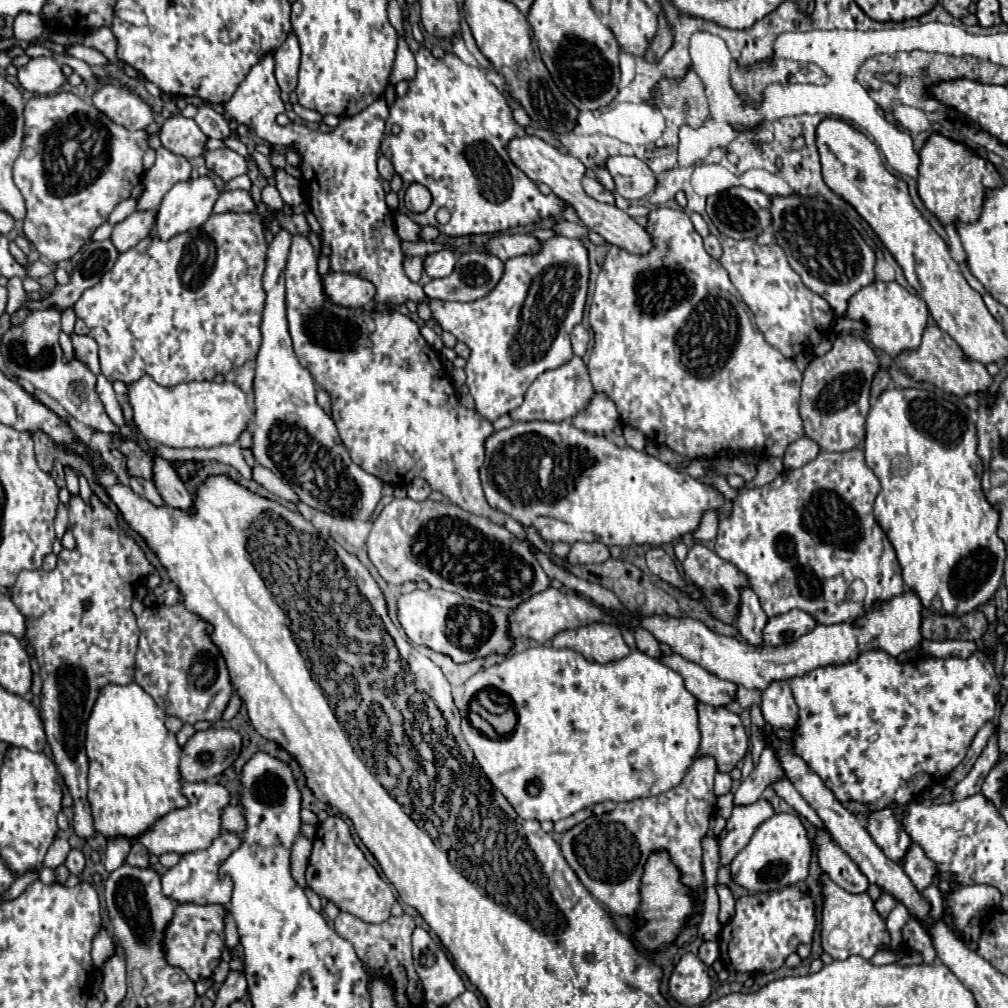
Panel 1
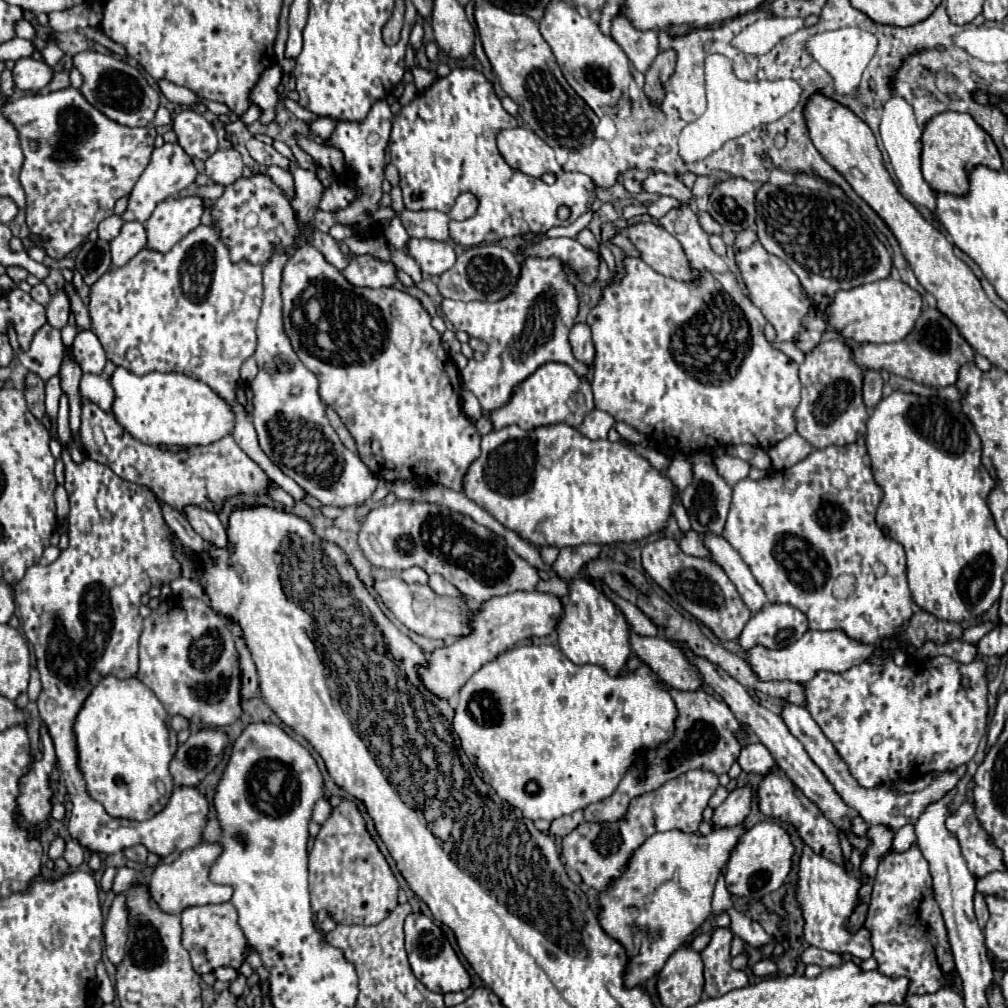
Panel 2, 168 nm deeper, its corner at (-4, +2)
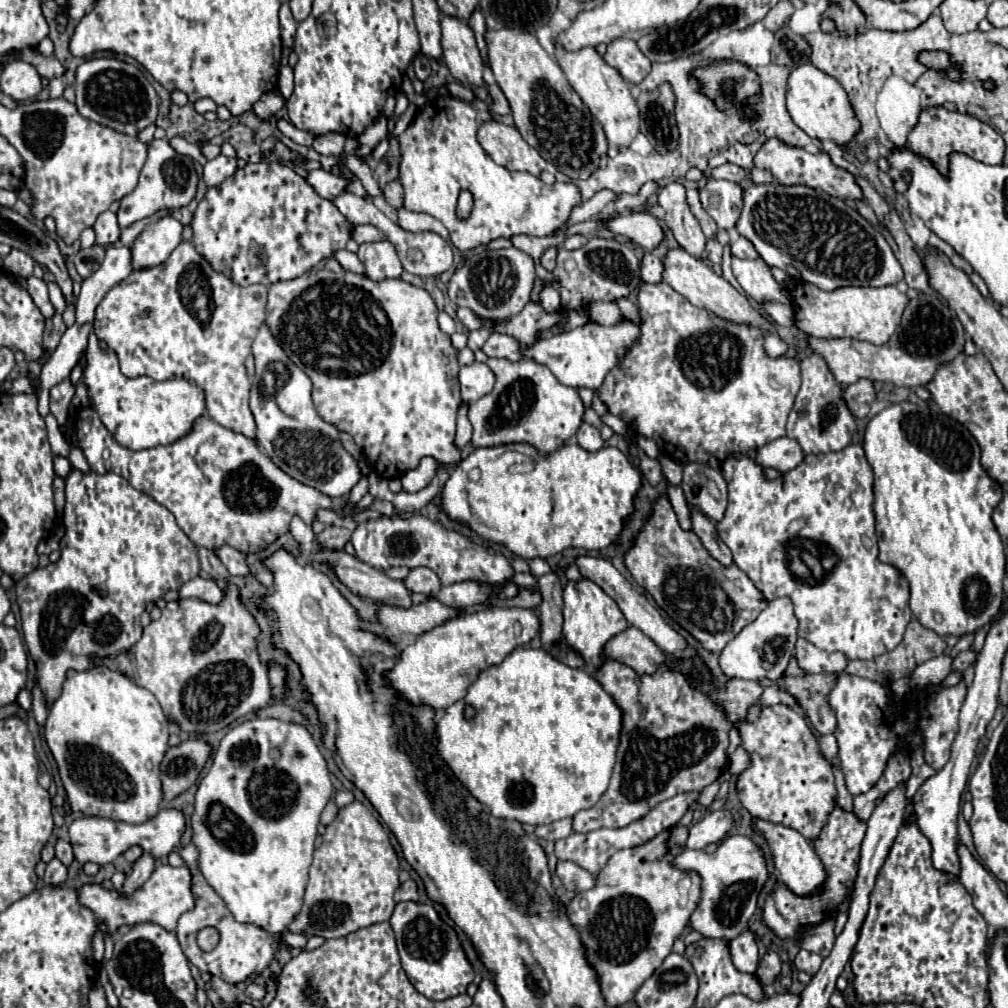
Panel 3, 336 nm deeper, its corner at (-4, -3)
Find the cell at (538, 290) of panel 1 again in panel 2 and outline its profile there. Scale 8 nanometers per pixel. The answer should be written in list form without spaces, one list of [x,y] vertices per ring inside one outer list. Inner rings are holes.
[[[528,257],[522,263],[522,273],[514,291],[502,301],[464,303],[444,299],[442,311],[458,331],[466,331],[470,337],[478,337],[488,343],[484,359],[468,361],[468,365],[460,371],[462,387],[478,397],[482,411],[494,411],[506,405],[514,387],[548,361],[570,365],[578,377],[588,375],[588,367],[574,359],[568,343],[568,333],[578,313],[578,297],[564,275],[562,261],[556,257]]]

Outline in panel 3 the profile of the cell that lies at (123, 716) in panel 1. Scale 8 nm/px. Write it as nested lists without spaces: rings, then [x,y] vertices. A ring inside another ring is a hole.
[[[94,666],[80,674],[68,674],[62,696],[48,710],[44,738],[58,762],[60,778],[72,810],[124,820],[128,824],[148,822],[160,812],[160,802],[164,798],[160,762],[168,750],[168,718],[156,698],[148,690],[136,686],[122,672]]]

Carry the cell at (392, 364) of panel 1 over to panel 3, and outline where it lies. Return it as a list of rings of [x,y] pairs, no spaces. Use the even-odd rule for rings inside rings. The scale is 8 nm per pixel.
[[[334,258],[322,260],[317,267],[319,268],[312,268],[312,270],[308,270],[306,274],[302,274],[302,276],[298,276],[294,280],[282,280],[282,282],[274,282],[270,286],[270,290],[268,290],[268,306],[266,306],[266,312],[268,312],[266,322],[268,322],[276,342],[288,354],[288,358],[296,366],[300,366],[300,370],[304,370],[308,374],[308,378],[314,382],[312,400],[314,400],[314,406],[316,406],[318,414],[326,422],[334,424],[338,430],[348,432],[354,438],[354,442],[362,448],[362,452],[364,452],[366,460],[370,462],[370,466],[380,476],[384,476],[388,480],[400,478],[408,470],[414,470],[424,456],[432,456],[440,466],[448,466],[448,470],[454,470],[462,462],[462,452],[454,444],[456,414],[458,414],[458,408],[462,404],[460,386],[458,386],[458,370],[460,370],[460,366],[458,366],[458,360],[456,360],[458,352],[452,348],[450,336],[444,334],[438,328],[438,322],[436,322],[438,310],[436,310],[436,304],[430,298],[430,294],[426,290],[422,290],[422,288],[416,288],[416,286],[400,280],[400,278],[388,280],[388,282],[370,282],[368,278],[364,278],[360,274],[345,272]]]

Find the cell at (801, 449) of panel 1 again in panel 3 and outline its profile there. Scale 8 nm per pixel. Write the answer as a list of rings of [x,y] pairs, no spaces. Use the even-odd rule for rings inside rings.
[[[788,436],[778,438],[774,442],[768,442],[762,450],[756,454],[756,464],[762,468],[774,468],[778,472],[788,472],[796,468],[804,460],[804,452],[800,444]]]

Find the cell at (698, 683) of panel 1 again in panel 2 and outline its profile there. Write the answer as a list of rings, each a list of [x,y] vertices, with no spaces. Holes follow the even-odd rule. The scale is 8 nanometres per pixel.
[[[630,633],[630,645],[634,653],[656,673],[666,685],[682,691],[696,691],[702,685],[702,677],[684,653],[670,645],[664,637],[642,637]]]

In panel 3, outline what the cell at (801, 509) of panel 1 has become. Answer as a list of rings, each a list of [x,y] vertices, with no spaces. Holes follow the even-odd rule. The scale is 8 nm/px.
[[[850,444],[846,446],[844,450],[840,452],[830,452],[830,454],[808,454],[804,458],[804,462],[800,462],[800,466],[796,466],[794,470],[782,474],[780,478],[776,480],[768,480],[764,478],[764,472],[760,466],[756,466],[756,462],[752,462],[750,458],[728,458],[724,464],[722,464],[722,474],[728,482],[728,508],[726,508],[726,514],[724,518],[716,524],[716,530],[718,530],[718,536],[722,538],[722,542],[732,550],[732,556],[734,556],[734,564],[748,574],[748,578],[754,582],[754,586],[764,592],[766,600],[776,600],[776,598],[790,598],[792,604],[794,604],[794,612],[796,612],[796,618],[800,622],[798,626],[798,634],[812,642],[814,646],[822,648],[822,650],[838,650],[838,652],[844,652],[850,660],[870,660],[874,656],[880,656],[880,654],[886,654],[890,650],[894,650],[900,642],[902,642],[902,636],[904,636],[904,630],[906,630],[906,624],[912,620],[912,612],[910,612],[910,586],[908,586],[908,580],[904,578],[904,574],[894,568],[892,564],[886,564],[886,562],[880,562],[878,560],[878,540],[876,540],[876,534],[874,534],[874,512],[872,512],[872,466],[868,464],[866,460],[866,454],[864,454],[864,448],[858,446],[858,444]],[[804,518],[804,526],[792,534],[790,532],[790,524],[796,522],[796,520],[802,520]],[[864,536],[870,540],[868,544],[864,544]]]

